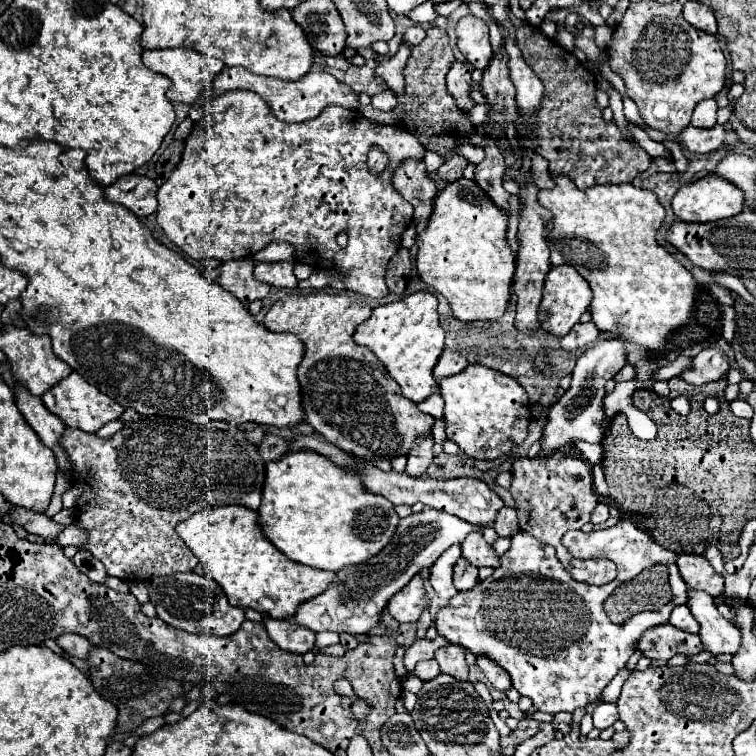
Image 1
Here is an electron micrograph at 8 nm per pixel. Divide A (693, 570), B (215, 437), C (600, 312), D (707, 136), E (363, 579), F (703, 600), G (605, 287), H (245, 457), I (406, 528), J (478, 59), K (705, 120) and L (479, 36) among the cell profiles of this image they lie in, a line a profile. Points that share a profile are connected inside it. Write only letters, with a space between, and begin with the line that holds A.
A
B H
C G
D
E I
F
J L
K

